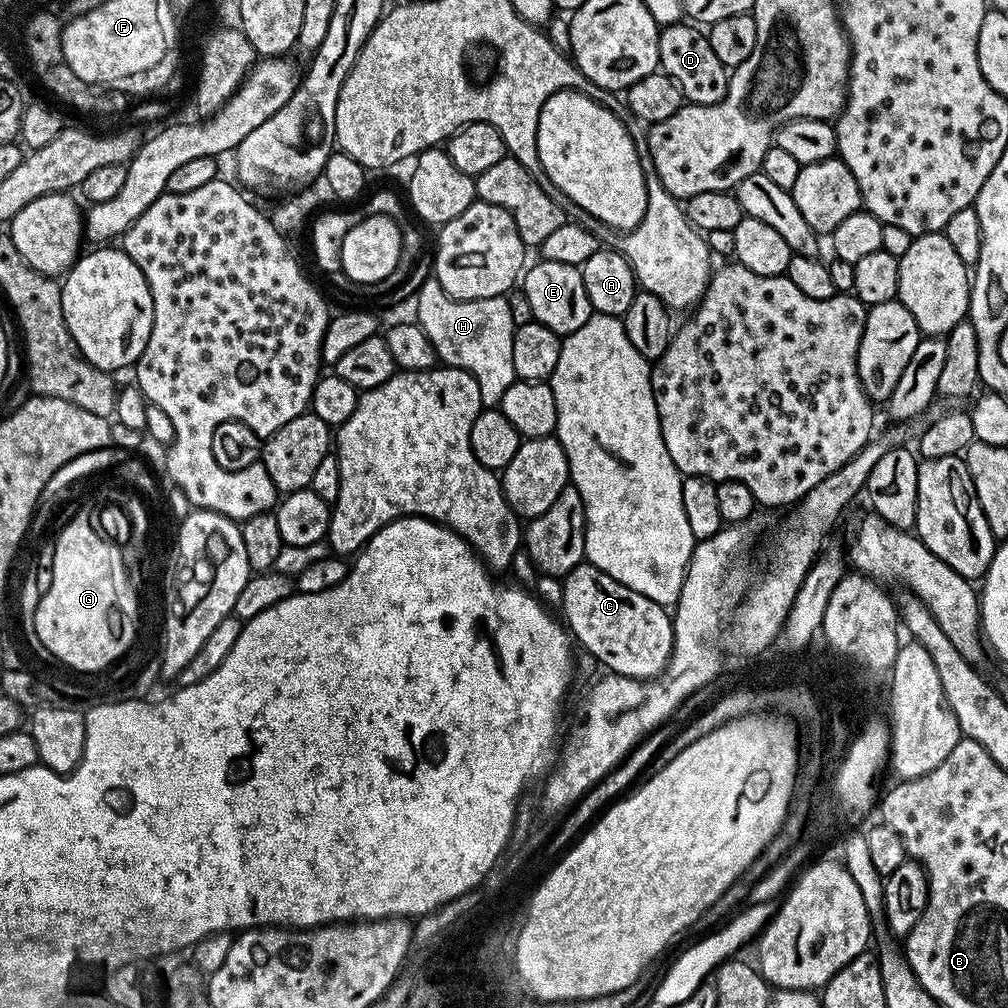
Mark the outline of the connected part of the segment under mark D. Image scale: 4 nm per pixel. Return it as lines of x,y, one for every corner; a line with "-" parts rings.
688,22
663,25
658,38
658,58
659,71
666,73
679,86
687,103
710,106
722,102
728,89
730,72
722,62
718,62
707,35
699,27

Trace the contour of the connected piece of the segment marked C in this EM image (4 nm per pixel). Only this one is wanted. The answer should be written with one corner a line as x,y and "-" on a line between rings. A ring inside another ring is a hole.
591,562
579,564
568,572
562,584
562,610
569,633
592,657
606,666
609,673
636,679
657,679
667,671
675,648
675,623
665,605
655,597
630,590
624,583
618,582
613,573
598,570

